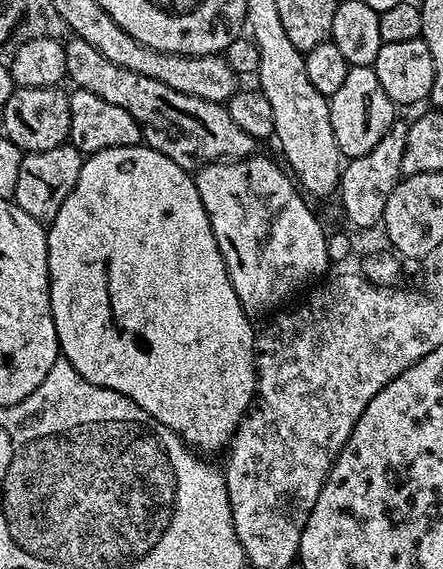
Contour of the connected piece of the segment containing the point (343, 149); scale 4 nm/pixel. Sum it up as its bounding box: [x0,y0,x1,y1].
[328,66,398,158]

